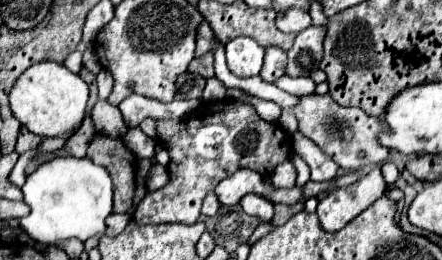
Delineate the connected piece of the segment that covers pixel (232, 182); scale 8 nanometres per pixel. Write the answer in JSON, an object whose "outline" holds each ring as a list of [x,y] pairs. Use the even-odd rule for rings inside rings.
{"outline":[[[246,168],[238,170],[236,174],[222,180],[214,192],[224,206],[240,204],[240,200],[246,194],[258,194],[272,202],[284,202],[284,204],[294,204],[302,198],[302,188],[294,186],[290,190],[278,190],[272,186],[272,182],[268,178],[260,176],[254,170],[246,170]]]}

